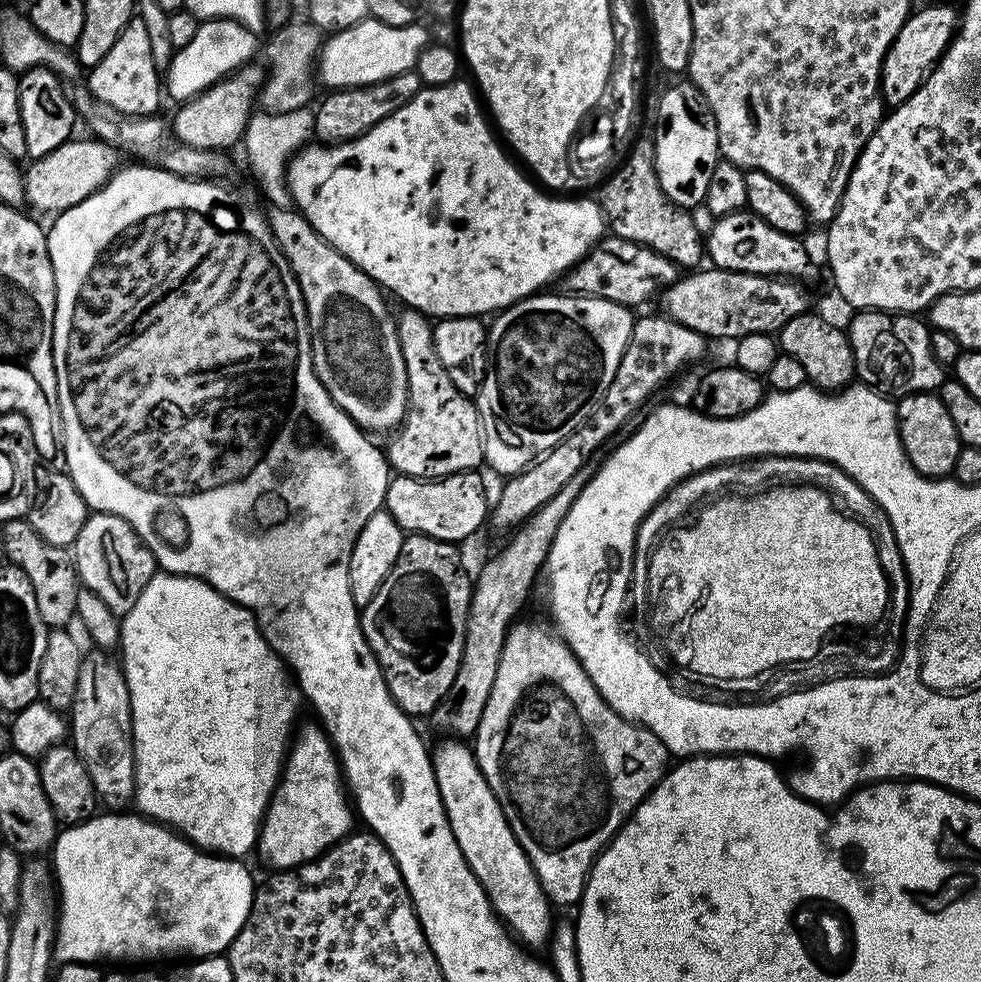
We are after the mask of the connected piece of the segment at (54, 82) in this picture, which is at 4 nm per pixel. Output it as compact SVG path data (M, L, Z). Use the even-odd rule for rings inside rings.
M27 68L18 76L18 106L22 118L22 130L26 136L28 156L35 158L58 150L58 146L73 139L72 127L78 124L73 97L64 89L65 81L49 68Z

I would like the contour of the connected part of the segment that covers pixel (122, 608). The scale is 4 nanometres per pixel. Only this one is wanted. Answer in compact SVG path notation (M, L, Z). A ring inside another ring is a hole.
M107 512L89 515L74 545L74 563L79 583L98 596L117 614L129 612L138 602L144 584L158 571L158 562L145 551L144 543L125 520Z

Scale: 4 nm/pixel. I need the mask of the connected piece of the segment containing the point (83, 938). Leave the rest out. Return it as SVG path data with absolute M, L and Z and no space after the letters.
M102 812L95 814L78 824L63 827L52 845L54 852L54 870L60 890L60 912L58 908L57 934L53 941L53 959L60 964L65 963L95 963L130 962L129 964L144 964L156 962L158 958L168 958L174 954L190 954L194 958L221 955L232 944L233 938L241 932L242 926L252 912L252 902L255 896L254 882L245 861L233 857L217 856L195 845L187 845L183 856L180 852L172 852L172 841L177 839L177 833L167 825L157 824L136 812Z

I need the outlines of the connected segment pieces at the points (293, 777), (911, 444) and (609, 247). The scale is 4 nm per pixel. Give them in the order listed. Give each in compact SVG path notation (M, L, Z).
M319 723L295 733L282 775L260 822L258 853L272 870L297 868L324 855L353 831L354 808L346 795L339 759Z
M912 392L909 396L899 397L896 404L896 421L900 427L902 446L915 468L929 478L947 477L962 445L958 430L954 430L950 410L946 410L939 395L936 392Z
M611 235L603 237L575 267L569 269L562 284L572 294L598 296L625 307L636 308L650 299L657 289L658 292L662 287L667 288L675 283L679 276L679 267L672 260L632 240Z

